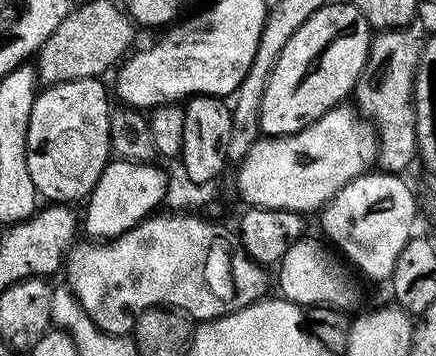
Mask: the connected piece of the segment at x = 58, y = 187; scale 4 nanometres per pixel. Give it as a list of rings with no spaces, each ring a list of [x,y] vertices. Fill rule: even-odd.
[[[99,78],[66,79],[45,86],[30,109],[26,165],[37,192],[49,195],[49,200],[72,201],[68,199],[78,198],[80,190],[93,182],[92,162],[104,151],[110,118],[108,95],[100,83]]]

